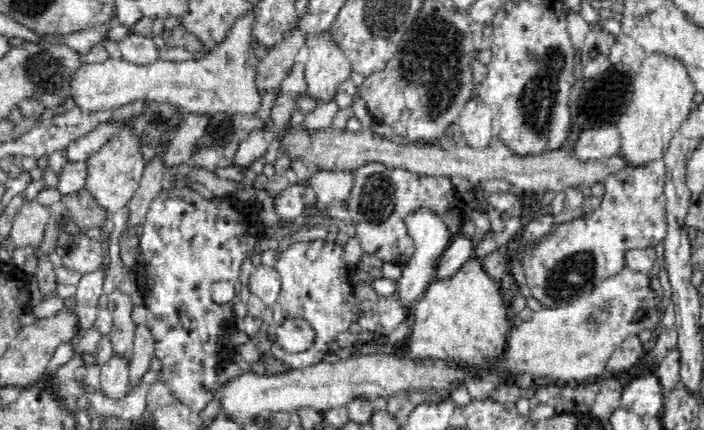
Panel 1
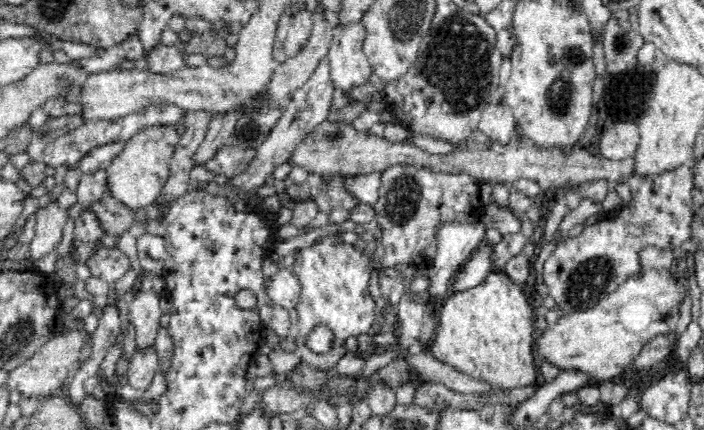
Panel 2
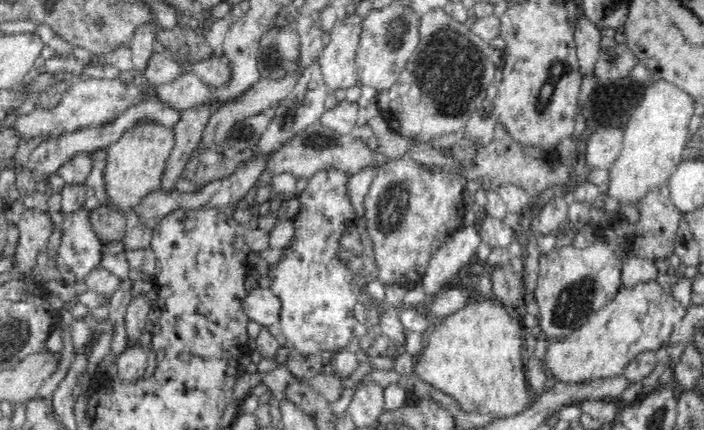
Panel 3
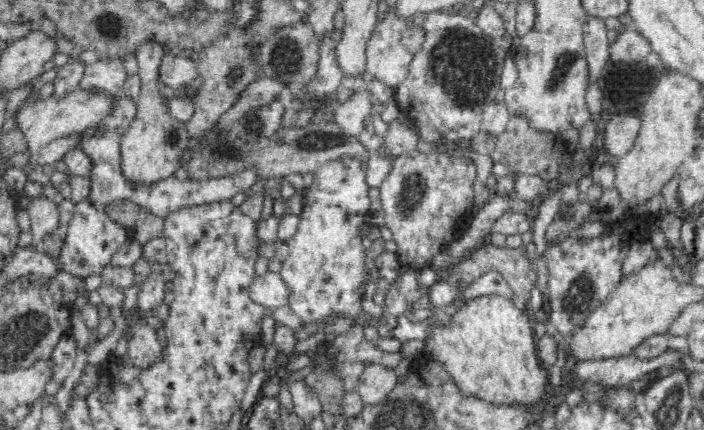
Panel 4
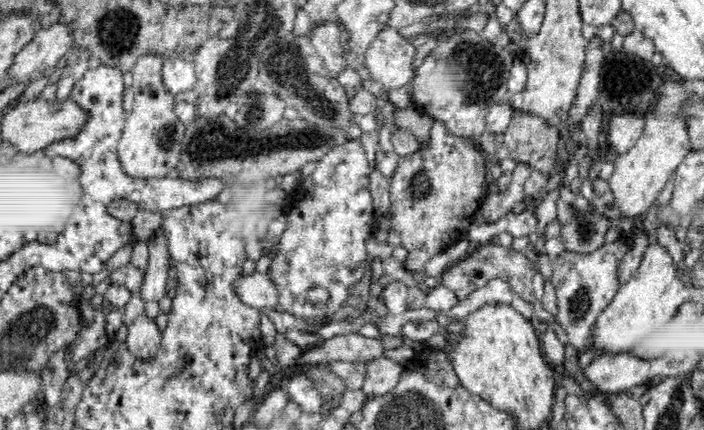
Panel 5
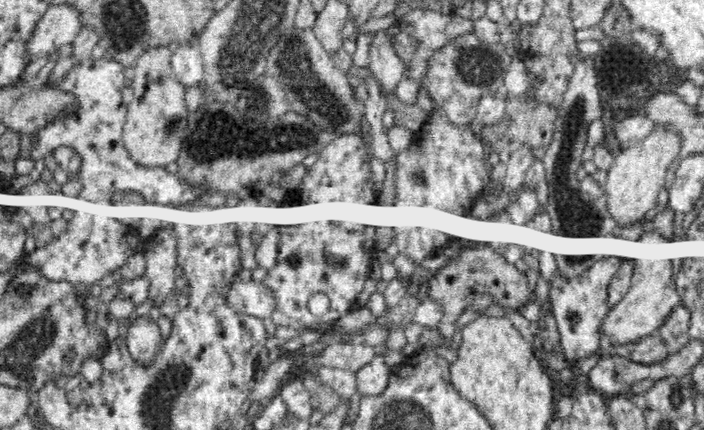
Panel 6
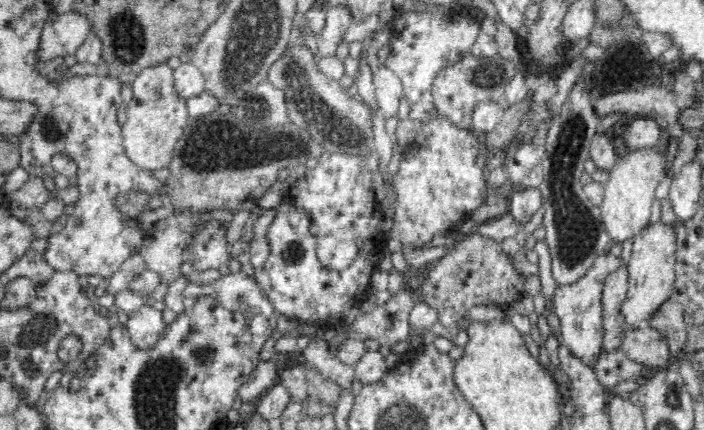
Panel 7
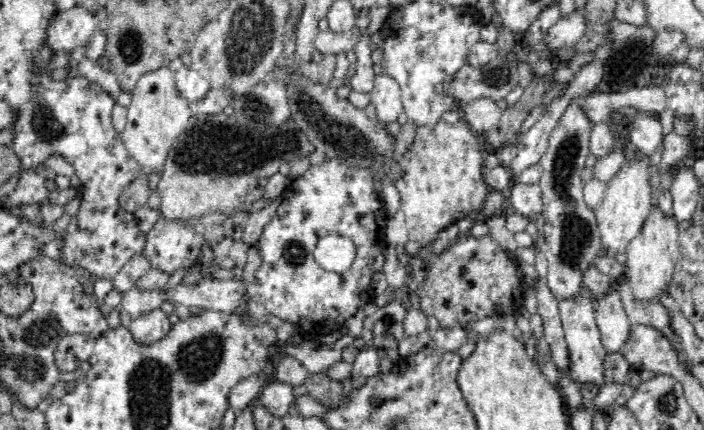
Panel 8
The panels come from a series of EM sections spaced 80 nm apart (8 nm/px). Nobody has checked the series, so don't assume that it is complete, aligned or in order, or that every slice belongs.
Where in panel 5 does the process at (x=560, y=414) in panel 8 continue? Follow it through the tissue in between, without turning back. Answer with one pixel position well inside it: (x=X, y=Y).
(x=500, y=357)

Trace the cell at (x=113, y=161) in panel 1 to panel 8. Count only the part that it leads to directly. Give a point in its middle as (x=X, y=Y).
(x=159, y=115)

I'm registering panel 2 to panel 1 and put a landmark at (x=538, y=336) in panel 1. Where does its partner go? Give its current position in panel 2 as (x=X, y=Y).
(x=563, y=337)

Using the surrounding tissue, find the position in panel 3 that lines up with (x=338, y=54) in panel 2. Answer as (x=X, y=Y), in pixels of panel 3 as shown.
(x=327, y=63)

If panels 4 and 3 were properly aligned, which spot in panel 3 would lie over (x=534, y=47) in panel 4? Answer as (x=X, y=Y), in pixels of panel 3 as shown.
(x=525, y=57)

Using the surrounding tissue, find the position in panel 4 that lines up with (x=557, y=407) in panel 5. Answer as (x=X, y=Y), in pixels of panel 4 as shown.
(x=553, y=406)

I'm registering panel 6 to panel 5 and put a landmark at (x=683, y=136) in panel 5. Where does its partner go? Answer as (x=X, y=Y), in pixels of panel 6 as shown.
(x=684, y=134)

